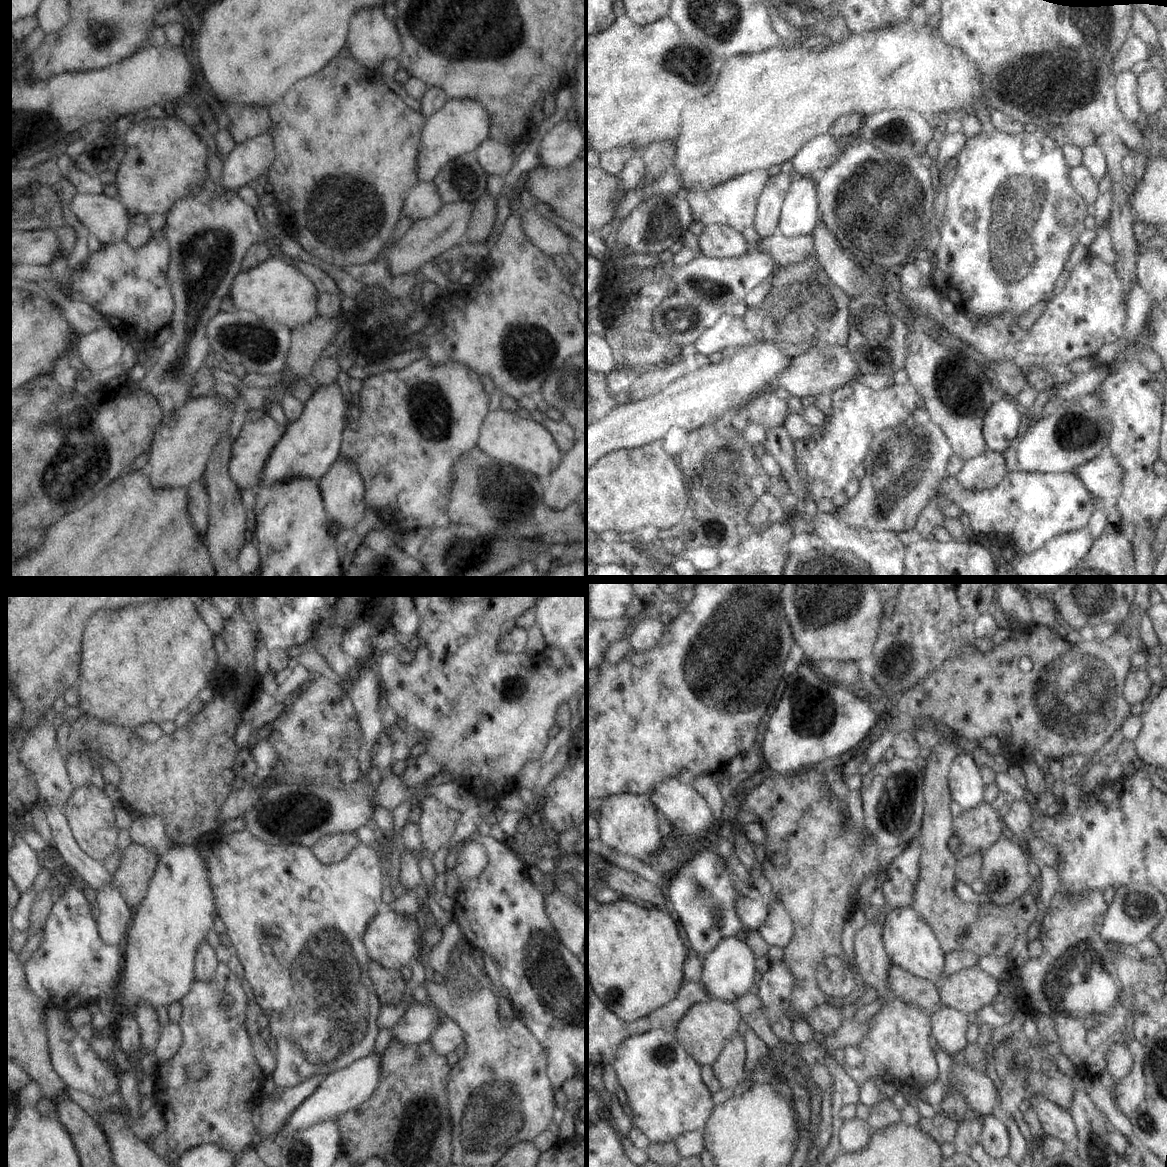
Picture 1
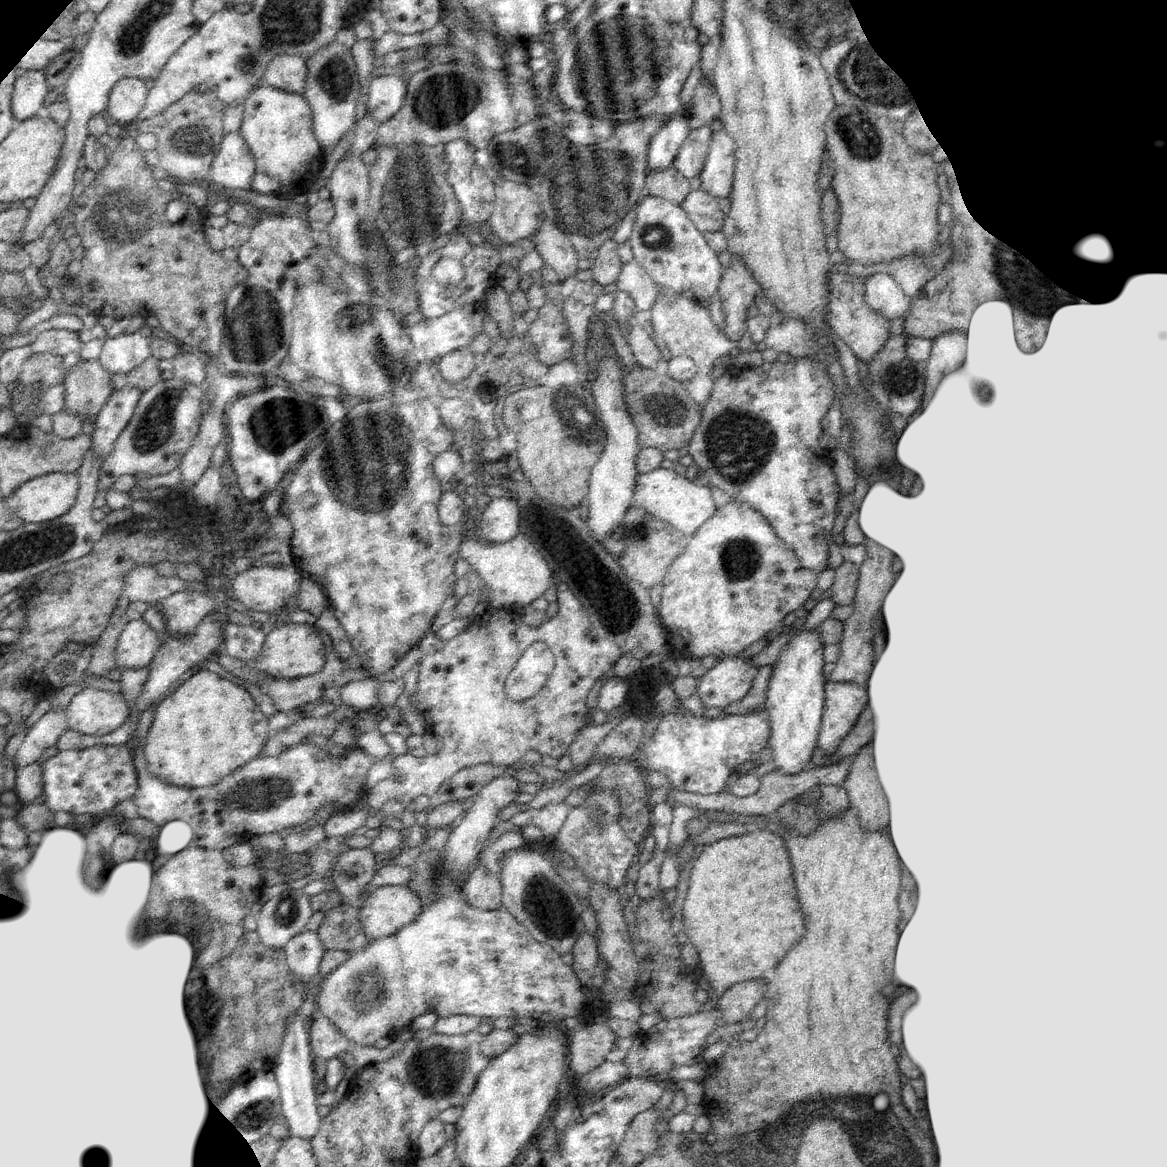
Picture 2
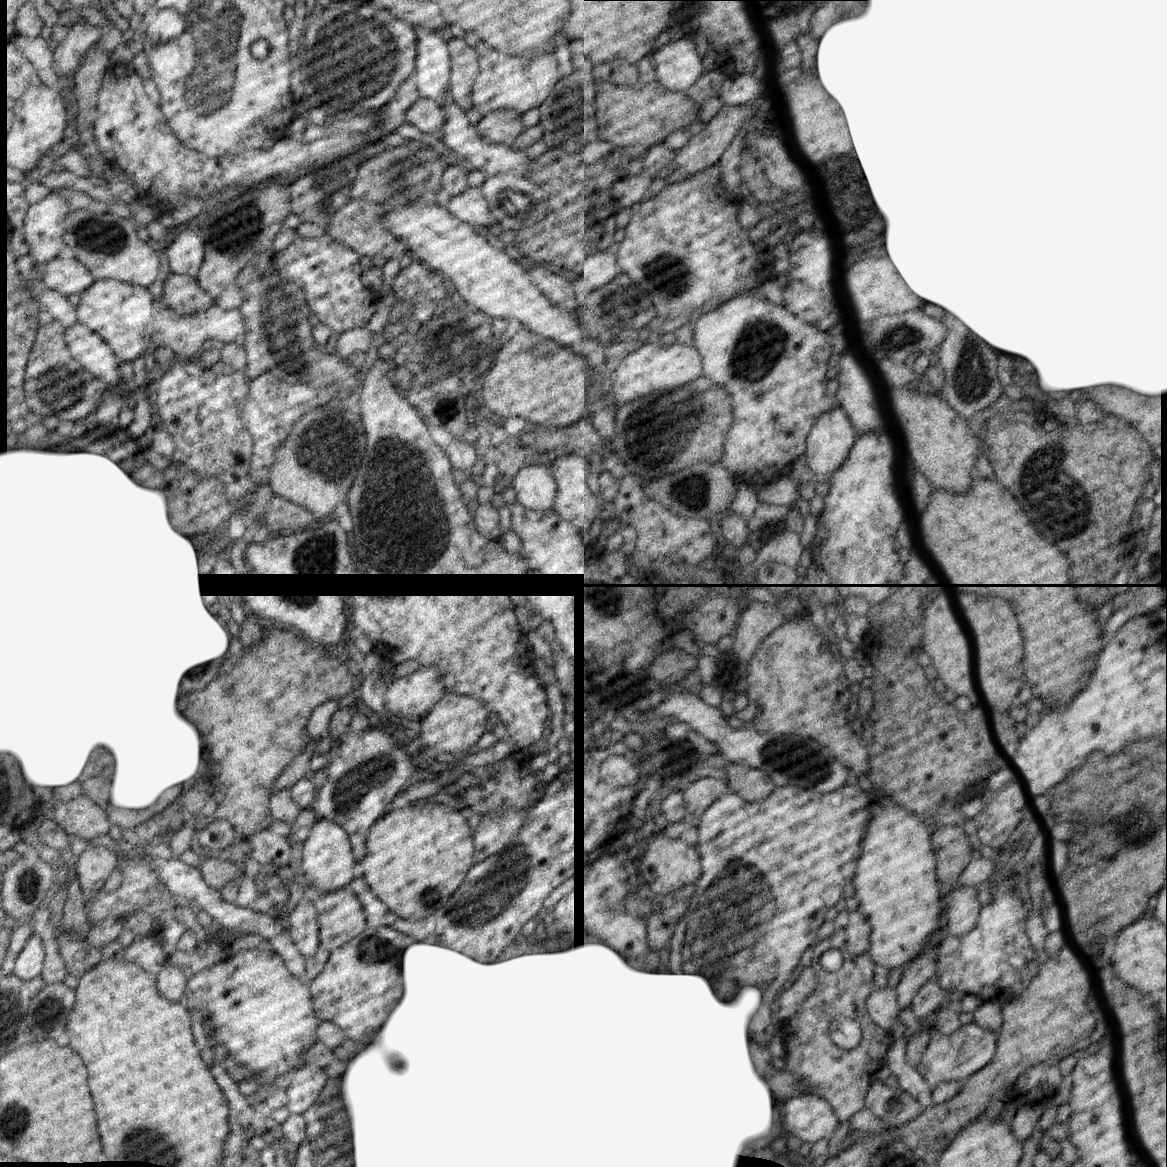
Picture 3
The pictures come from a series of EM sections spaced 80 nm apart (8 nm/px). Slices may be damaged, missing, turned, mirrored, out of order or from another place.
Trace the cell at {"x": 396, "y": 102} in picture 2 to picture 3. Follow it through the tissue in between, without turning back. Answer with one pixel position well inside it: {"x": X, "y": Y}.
{"x": 185, "y": 254}

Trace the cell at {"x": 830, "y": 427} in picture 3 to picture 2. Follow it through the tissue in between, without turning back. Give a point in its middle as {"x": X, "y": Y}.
{"x": 729, "y": 679}

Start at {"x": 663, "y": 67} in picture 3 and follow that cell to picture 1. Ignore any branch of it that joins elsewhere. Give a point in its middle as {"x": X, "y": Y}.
{"x": 563, "y": 144}

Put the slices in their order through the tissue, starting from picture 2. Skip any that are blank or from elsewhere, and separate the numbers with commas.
2, 1, 3

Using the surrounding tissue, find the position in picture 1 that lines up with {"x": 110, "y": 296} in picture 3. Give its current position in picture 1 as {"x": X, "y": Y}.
{"x": 1064, "y": 486}

